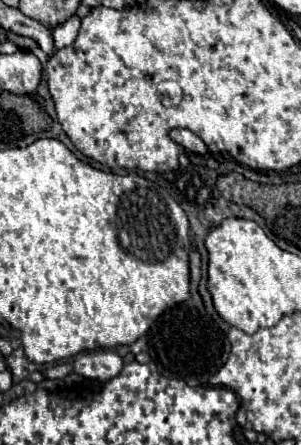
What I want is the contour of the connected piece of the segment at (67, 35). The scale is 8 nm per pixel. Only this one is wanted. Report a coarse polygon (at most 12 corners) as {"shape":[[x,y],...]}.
{"shape":[[72,16],[52,32],[54,48],[70,46],[80,30],[80,18]]}

